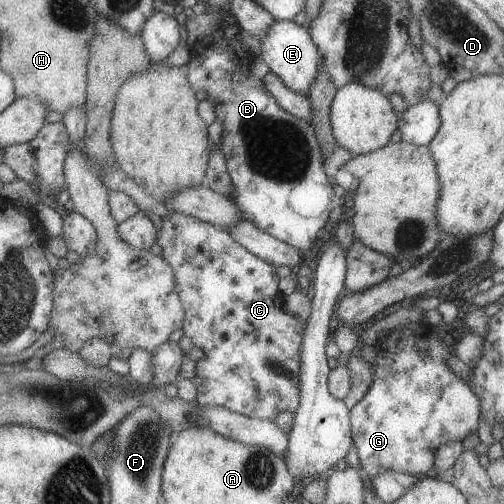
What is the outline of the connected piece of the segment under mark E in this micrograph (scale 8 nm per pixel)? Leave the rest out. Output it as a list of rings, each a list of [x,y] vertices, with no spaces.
[[[293,20],[276,21],[270,25],[260,42],[262,44],[260,56],[269,66],[270,71],[278,75],[294,92],[309,96],[311,84],[314,84],[318,76],[323,56],[314,44],[307,26],[297,25]]]

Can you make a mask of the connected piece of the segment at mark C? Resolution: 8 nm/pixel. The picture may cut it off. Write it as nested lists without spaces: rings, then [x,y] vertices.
[[[170,211],[167,217],[162,218],[163,223],[158,232],[157,243],[162,247],[161,257],[172,267],[175,276],[178,296],[185,310],[185,319],[183,320],[183,330],[185,336],[188,336],[192,342],[204,351],[205,356],[196,362],[197,371],[195,377],[191,380],[197,388],[196,402],[200,407],[224,407],[232,412],[246,415],[255,419],[275,418],[282,412],[288,411],[294,413],[300,404],[301,397],[301,346],[307,321],[303,321],[293,314],[290,314],[284,308],[280,307],[281,295],[278,290],[279,278],[276,275],[276,267],[259,256],[252,254],[247,248],[244,248],[239,242],[236,242],[232,235],[212,223],[200,220],[199,218],[178,212]]]

